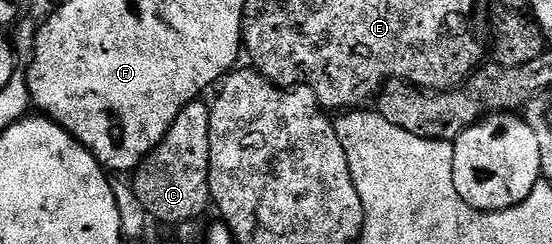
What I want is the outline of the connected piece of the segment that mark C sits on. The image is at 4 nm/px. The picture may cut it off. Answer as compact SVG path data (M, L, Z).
M196 101L185 105L173 121L169 133L165 133L163 140L146 155L142 163L133 172L133 186L137 193L137 201L147 211L152 220L160 219L163 223L187 223L190 219L195 219L211 203L209 193L209 125L211 124L210 106L203 101Z

